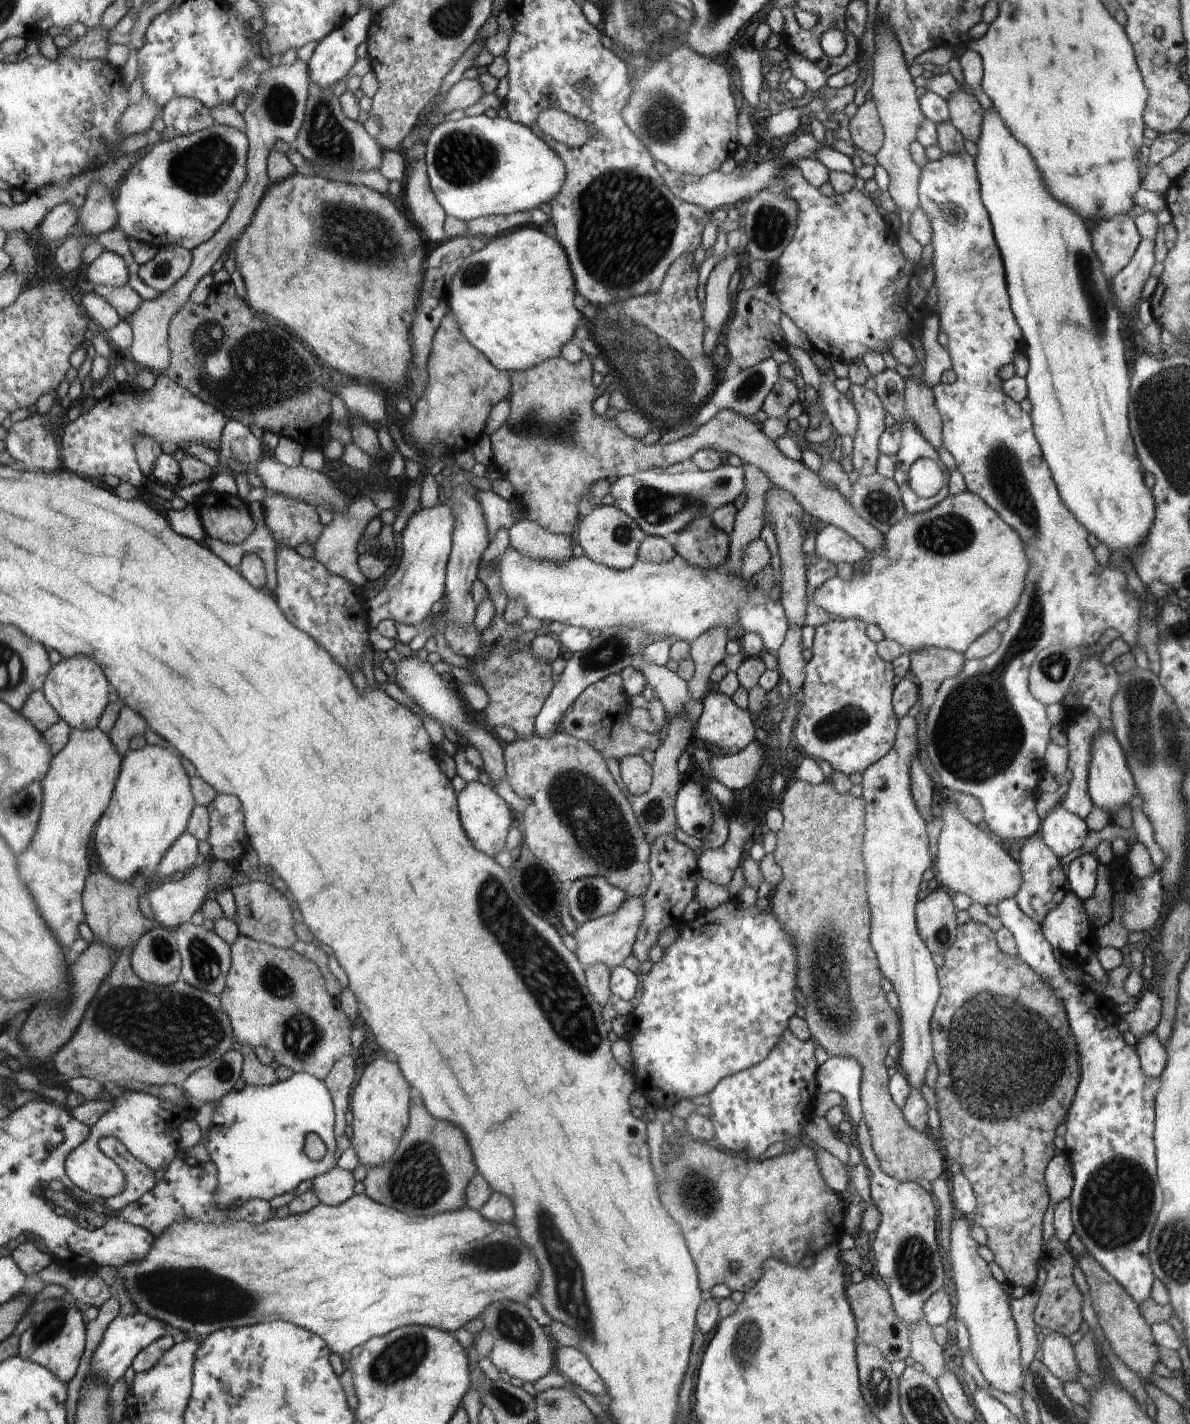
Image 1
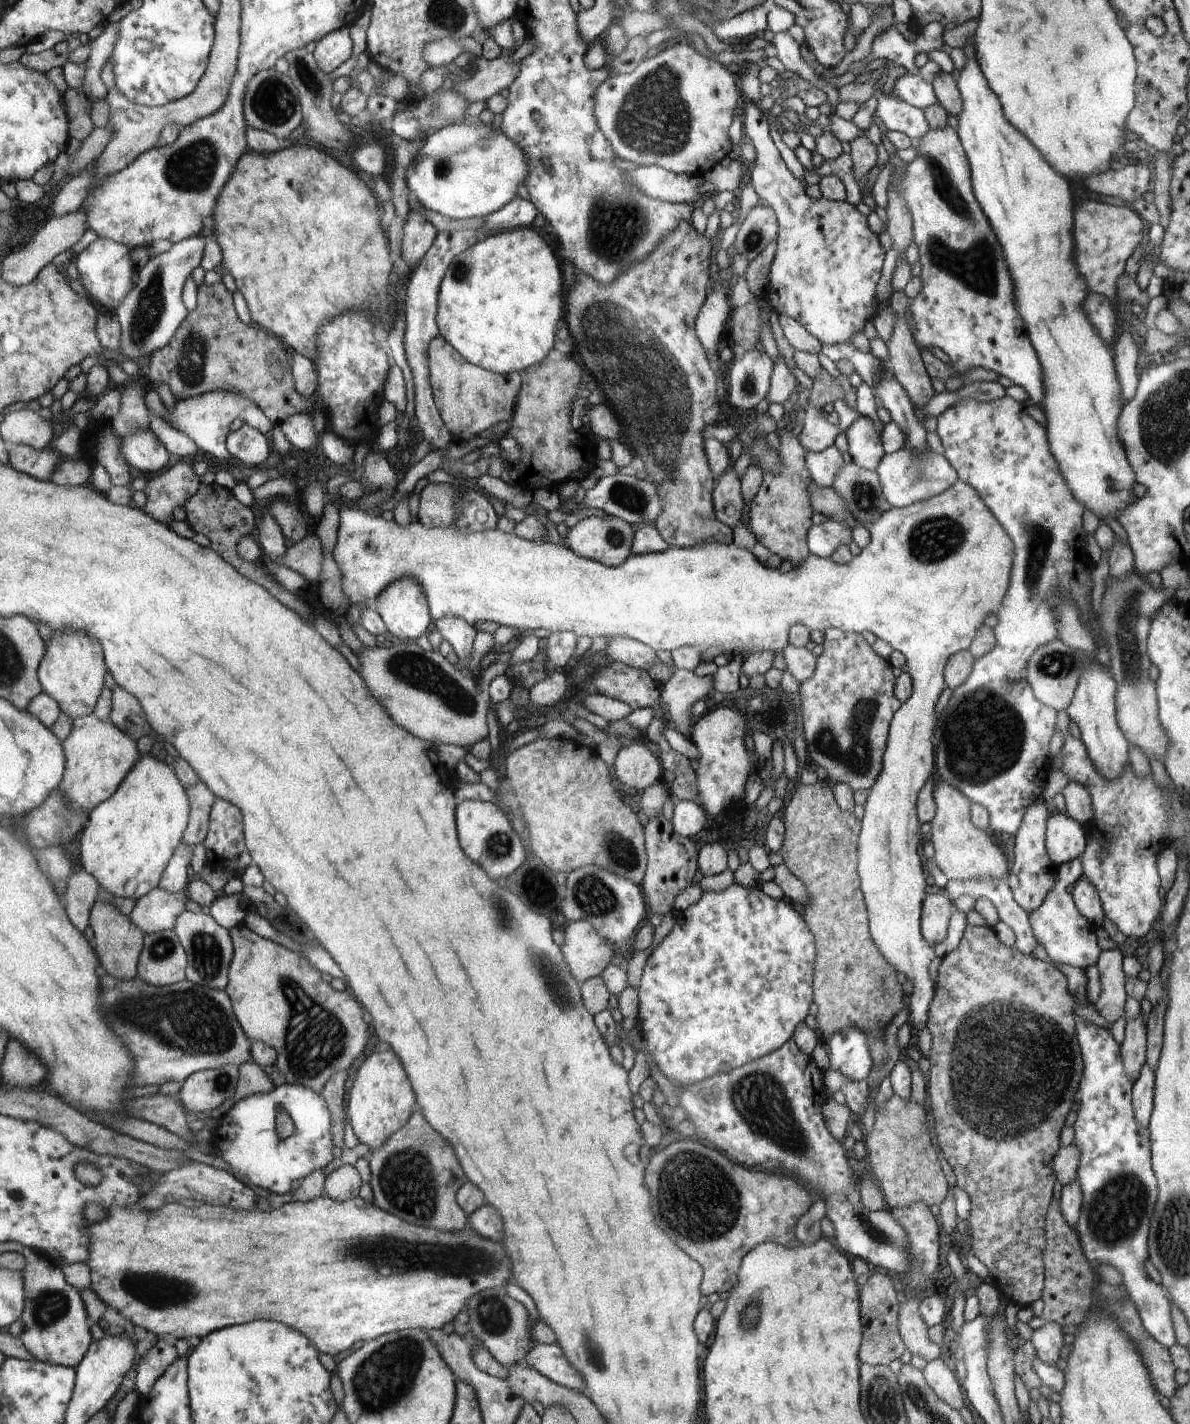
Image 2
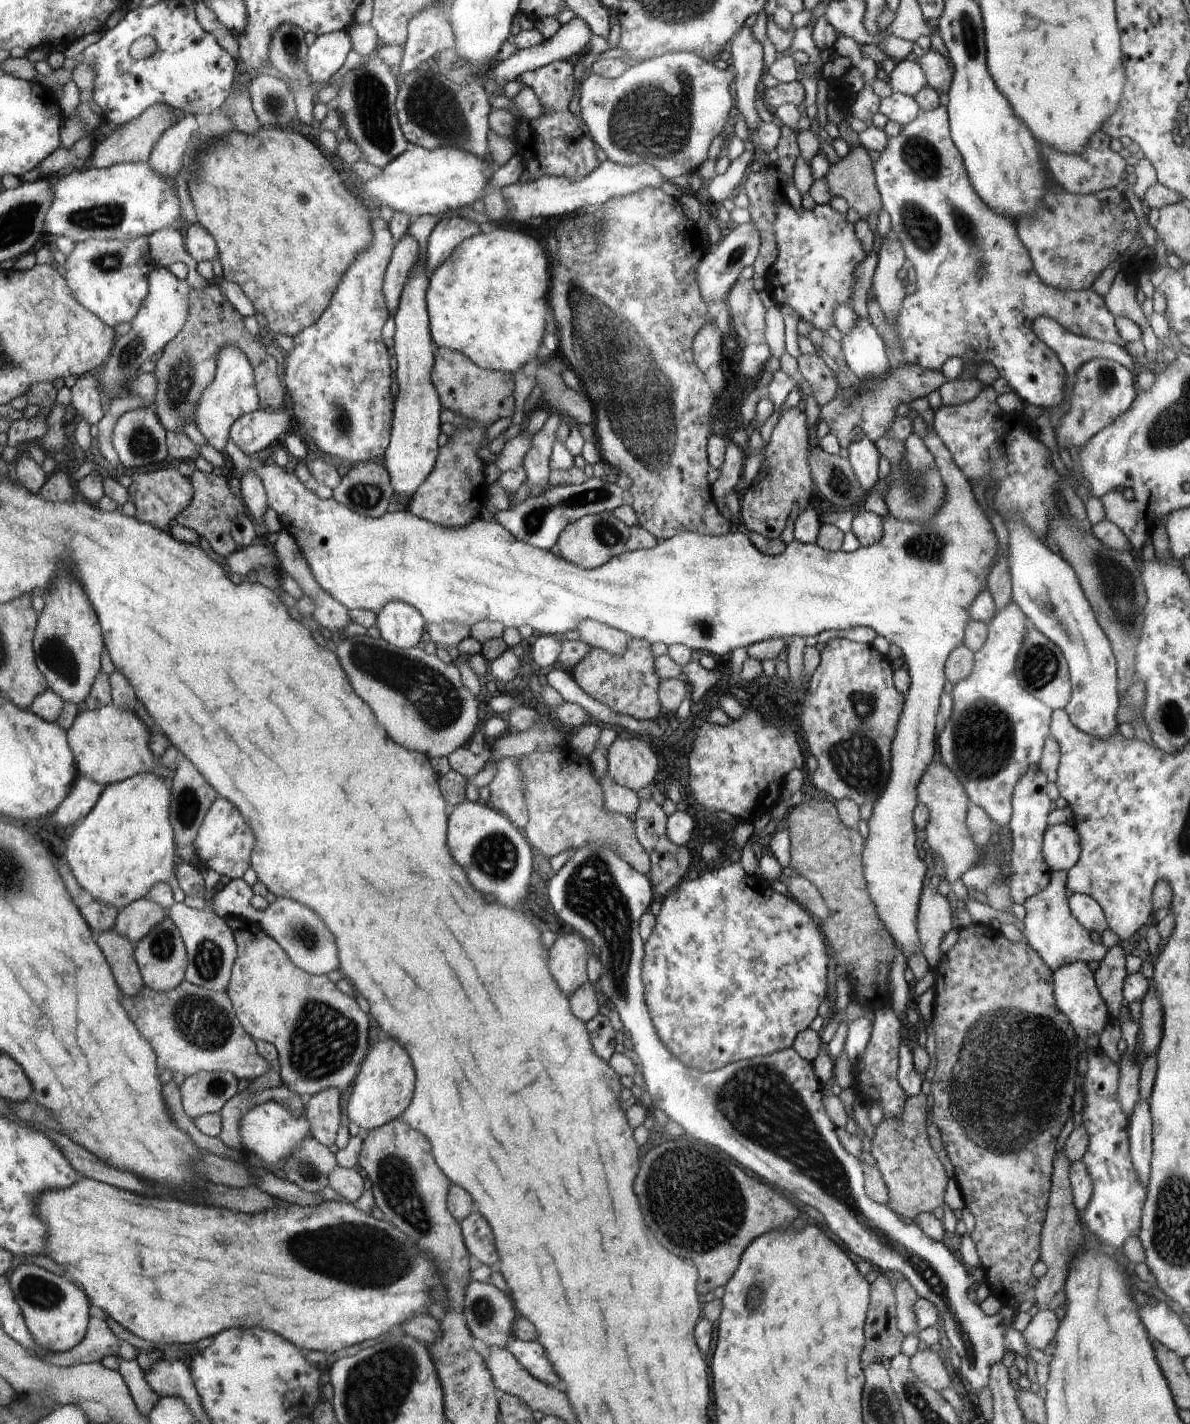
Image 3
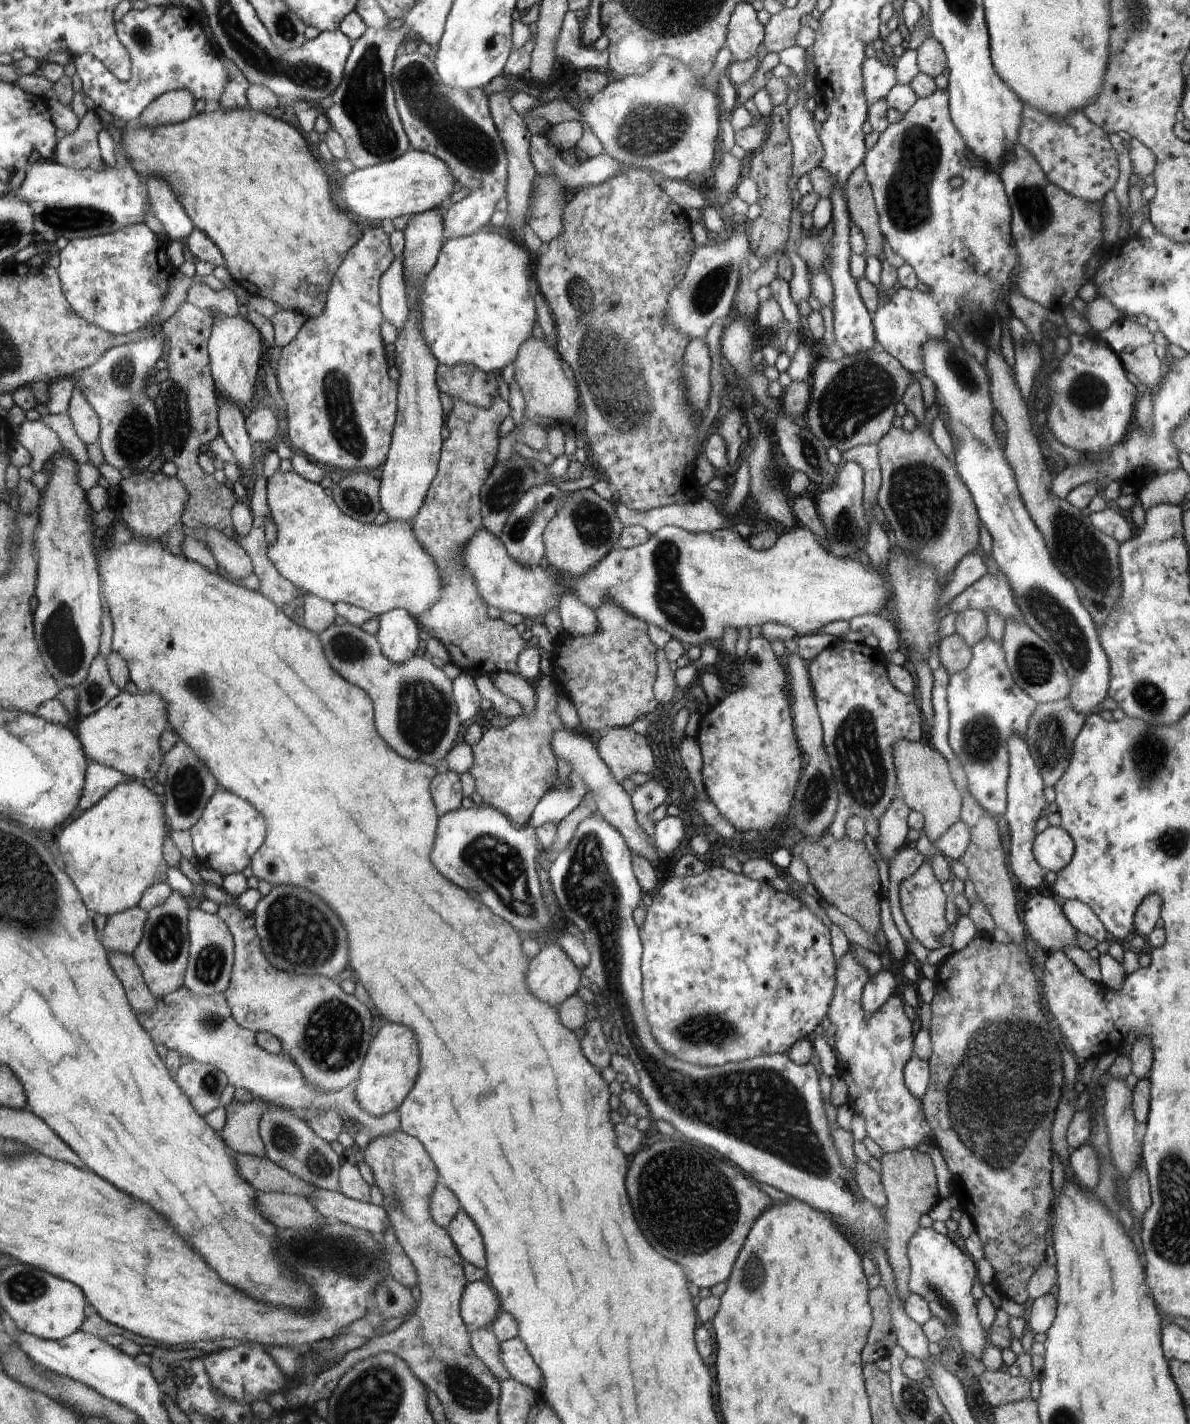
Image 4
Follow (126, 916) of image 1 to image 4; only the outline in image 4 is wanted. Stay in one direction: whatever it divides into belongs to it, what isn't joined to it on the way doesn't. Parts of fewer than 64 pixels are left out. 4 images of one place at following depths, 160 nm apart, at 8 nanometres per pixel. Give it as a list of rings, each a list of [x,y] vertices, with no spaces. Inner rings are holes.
[[[110,951],[107,952],[107,959],[122,983],[126,998],[134,1012],[136,1014],[152,1012],[156,1004],[156,996],[147,987],[133,955]]]

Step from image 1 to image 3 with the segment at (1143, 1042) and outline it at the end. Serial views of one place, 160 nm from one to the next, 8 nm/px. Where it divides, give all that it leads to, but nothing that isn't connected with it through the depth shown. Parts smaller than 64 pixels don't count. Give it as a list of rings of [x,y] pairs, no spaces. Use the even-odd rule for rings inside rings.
[[[1140,1098],[1136,1101],[1133,1111],[1129,1116],[1129,1151],[1131,1161],[1135,1171],[1137,1172],[1139,1183],[1142,1183],[1146,1188],[1149,1183],[1149,1176],[1151,1171],[1151,1152],[1152,1152],[1152,1121],[1149,1107],[1149,1100]]]

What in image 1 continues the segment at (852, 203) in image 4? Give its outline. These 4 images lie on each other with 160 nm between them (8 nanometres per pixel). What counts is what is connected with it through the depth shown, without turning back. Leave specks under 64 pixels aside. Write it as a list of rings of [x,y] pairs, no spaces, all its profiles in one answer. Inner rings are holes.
[[[868,97],[867,101],[858,107],[854,117],[850,119],[850,141],[856,148],[874,156],[883,145],[885,134],[879,119],[876,103]]]

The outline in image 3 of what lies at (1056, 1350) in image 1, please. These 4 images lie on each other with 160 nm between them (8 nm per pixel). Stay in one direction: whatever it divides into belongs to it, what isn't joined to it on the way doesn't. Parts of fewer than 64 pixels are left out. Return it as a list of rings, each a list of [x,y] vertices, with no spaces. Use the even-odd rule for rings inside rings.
[[[1045,1310],[1032,1313],[1032,1318],[1025,1331],[1021,1333],[1032,1348],[1044,1350],[1055,1339],[1057,1328],[1060,1326],[1056,1313]]]

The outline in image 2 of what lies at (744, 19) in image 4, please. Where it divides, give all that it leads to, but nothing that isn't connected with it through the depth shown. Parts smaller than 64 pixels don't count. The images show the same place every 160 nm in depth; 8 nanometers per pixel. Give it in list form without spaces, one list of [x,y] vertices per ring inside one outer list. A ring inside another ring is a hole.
[[[746,101],[743,133],[745,140],[753,144],[756,152],[755,166],[750,168],[747,181],[755,188],[759,198],[773,209],[779,224],[777,249],[769,268],[769,283],[765,301],[772,310],[793,318],[817,338],[821,344],[837,345],[851,343],[853,334],[863,332],[868,320],[874,318],[876,286],[882,276],[882,264],[886,251],[880,245],[878,235],[867,226],[867,216],[848,201],[831,201],[821,197],[812,199],[806,193],[807,186],[799,181],[786,167],[772,137],[763,110]]]

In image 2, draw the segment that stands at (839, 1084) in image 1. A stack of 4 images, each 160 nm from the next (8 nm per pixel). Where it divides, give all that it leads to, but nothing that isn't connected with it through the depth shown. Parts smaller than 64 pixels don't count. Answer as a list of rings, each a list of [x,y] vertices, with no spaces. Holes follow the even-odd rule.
[[[842,1029],[824,1044],[829,1055],[828,1070],[838,1071],[851,1081],[862,1082],[868,1078],[872,1057],[866,1035],[861,1030]]]

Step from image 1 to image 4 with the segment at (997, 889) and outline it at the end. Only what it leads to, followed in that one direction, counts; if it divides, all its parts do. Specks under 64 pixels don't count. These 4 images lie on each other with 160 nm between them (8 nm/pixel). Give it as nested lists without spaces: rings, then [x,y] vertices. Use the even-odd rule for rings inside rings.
[[[901,740],[894,746],[897,794],[903,798],[911,811],[925,816],[925,839],[934,845],[940,837],[961,820],[963,796],[951,776],[948,761],[936,749],[921,741]]]

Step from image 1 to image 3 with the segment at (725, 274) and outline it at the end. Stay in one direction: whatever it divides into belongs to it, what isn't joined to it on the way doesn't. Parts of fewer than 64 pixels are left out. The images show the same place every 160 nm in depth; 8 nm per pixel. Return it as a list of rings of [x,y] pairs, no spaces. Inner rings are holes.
[[[706,323],[697,332],[693,340],[693,355],[698,368],[708,374],[718,369],[720,360],[725,354],[723,333],[716,323]]]

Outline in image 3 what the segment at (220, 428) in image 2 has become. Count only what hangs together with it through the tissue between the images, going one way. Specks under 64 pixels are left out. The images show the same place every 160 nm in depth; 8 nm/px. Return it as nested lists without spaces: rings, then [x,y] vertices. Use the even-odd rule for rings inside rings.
[[[233,345],[223,347],[219,352],[214,380],[205,388],[199,398],[193,422],[203,434],[208,445],[221,453],[228,443],[232,425],[241,417],[261,408],[260,399],[255,387],[253,368],[244,353]]]

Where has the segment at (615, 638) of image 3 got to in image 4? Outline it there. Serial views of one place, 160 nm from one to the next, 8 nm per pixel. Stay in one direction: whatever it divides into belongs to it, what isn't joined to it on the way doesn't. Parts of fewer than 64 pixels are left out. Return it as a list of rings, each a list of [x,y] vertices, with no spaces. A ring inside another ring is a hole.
[[[571,593],[561,596],[557,612],[563,628],[573,637],[593,635],[598,630],[596,613]]]

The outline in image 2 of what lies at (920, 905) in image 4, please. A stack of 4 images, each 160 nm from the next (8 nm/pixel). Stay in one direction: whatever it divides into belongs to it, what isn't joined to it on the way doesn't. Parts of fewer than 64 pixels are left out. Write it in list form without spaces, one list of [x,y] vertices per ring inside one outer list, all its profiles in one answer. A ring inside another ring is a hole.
[[[929,890],[921,904],[921,933],[935,947],[947,938],[950,916],[954,906],[946,894]]]

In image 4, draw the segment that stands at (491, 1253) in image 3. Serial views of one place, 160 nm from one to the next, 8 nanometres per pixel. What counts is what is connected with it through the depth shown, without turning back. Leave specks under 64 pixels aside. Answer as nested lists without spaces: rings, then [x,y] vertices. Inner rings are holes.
[[[460,1209],[446,1230],[463,1260],[484,1270],[486,1268],[486,1252],[484,1252],[482,1236],[470,1216],[464,1214],[464,1211]]]

